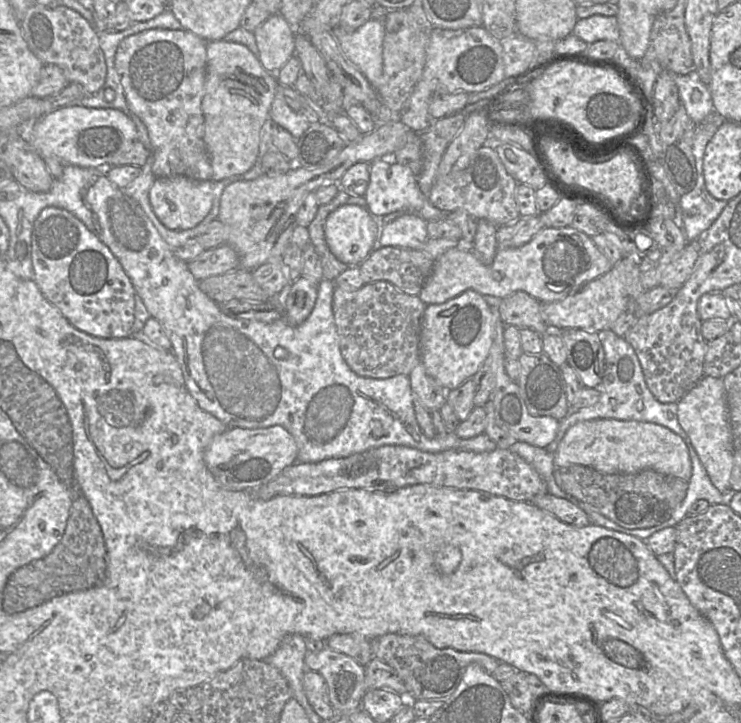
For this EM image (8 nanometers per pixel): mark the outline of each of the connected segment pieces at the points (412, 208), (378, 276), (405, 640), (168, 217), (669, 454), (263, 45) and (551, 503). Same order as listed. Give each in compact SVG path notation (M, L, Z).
M376 159L370 162L370 179L364 194L367 209L371 214L385 216L393 212L412 213L425 221L444 219L446 213L434 207L427 196L421 192L416 175L407 166L389 164Z
M388 246L374 249L358 269L364 284L386 281L407 295L418 296L434 260L419 250Z
M388 633L370 639L370 645L373 657L390 665L404 682L407 701L447 699L460 684L469 664L477 663L491 674L501 663L485 653L436 648L422 635Z
M183 176L156 177L149 191L151 207L160 222L171 230L197 226L210 212L213 203L213 181L199 181Z
M594 419L577 422L553 453L556 468L583 465L603 474L636 474L652 470L689 481L692 464L685 441L670 429L648 422Z
M277 13L270 15L253 31L258 59L265 70L276 73L295 54L296 30Z
M546 493L535 497L531 503L566 524L575 527L585 527L591 524L589 517L582 509L563 498Z

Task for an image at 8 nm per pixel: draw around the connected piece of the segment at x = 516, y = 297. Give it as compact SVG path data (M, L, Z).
M518 291L502 299L497 311L499 319L507 326L545 334L547 324L543 318L542 304L526 292Z

